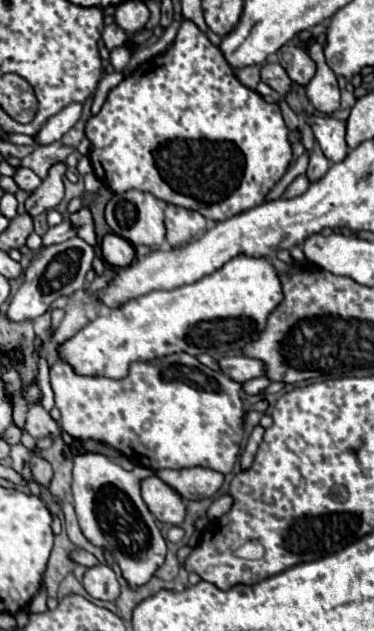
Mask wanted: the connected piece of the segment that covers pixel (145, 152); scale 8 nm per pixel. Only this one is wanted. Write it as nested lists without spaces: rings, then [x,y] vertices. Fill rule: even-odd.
[[[183,20],[179,26],[179,32],[173,40],[173,44],[163,52],[153,56],[151,60],[147,60],[145,64],[141,64],[135,74],[129,74],[123,78],[123,82],[119,82],[115,88],[109,90],[105,104],[101,106],[99,114],[91,116],[85,124],[85,136],[91,142],[91,152],[89,152],[89,160],[93,166],[95,176],[113,192],[125,192],[131,188],[143,190],[143,192],[151,192],[157,200],[167,202],[167,204],[175,204],[175,206],[183,206],[189,210],[197,210],[201,212],[205,218],[209,220],[225,220],[231,218],[233,214],[241,214],[241,210],[249,210],[257,204],[261,204],[269,190],[285,176],[289,162],[291,162],[291,144],[289,144],[289,130],[283,122],[281,110],[277,104],[269,104],[265,102],[255,90],[243,86],[237,76],[233,74],[233,68],[229,66],[229,62],[225,60],[225,56],[221,54],[219,48],[215,48],[209,38],[191,22],[191,20]]]

